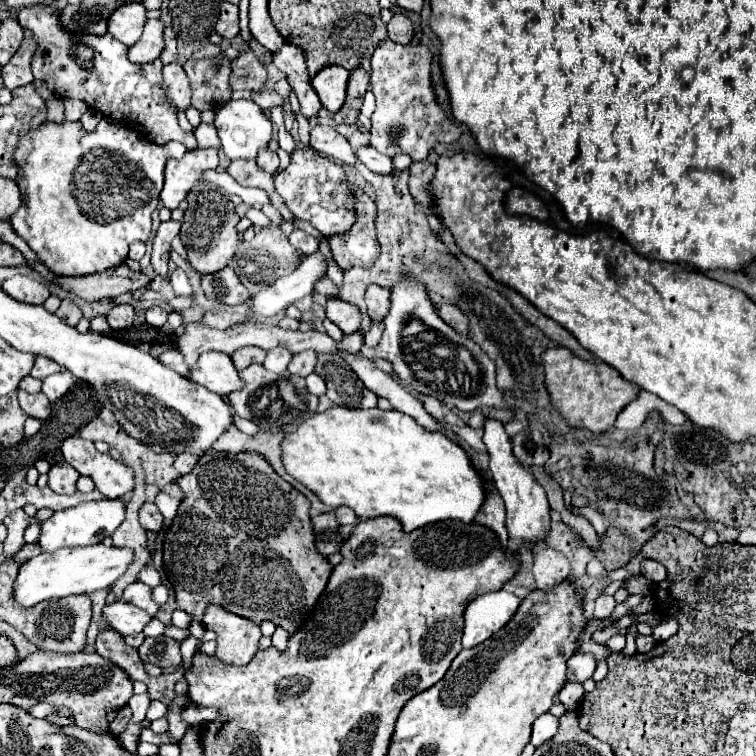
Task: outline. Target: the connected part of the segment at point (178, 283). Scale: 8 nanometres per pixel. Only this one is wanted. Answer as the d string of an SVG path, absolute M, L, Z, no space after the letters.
M176 268L176 270L170 274L170 280L172 280L172 286L174 286L174 292L176 292L176 294L192 296L192 288L190 288L190 282L188 282L184 270Z

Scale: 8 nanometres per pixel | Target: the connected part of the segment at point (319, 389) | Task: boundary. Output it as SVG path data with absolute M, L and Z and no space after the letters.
M318 374L306 376L306 386L308 386L308 392L312 392L318 398L324 396L324 392L326 392L326 384L324 384L324 380Z

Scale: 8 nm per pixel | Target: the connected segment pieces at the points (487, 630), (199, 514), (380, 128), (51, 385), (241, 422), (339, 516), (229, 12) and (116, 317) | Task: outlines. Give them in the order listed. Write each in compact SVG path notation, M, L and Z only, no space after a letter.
M506 590L490 592L472 600L464 612L462 646L474 648L496 634L516 614L520 602L518 596Z
M208 452L204 454L198 464L194 466L192 472L180 476L178 480L178 488L184 492L184 500L180 502L178 506L178 512L176 512L176 518L174 522L168 526L166 530L166 536L164 536L164 548L162 548L162 568L174 588L174 594L176 594L176 606L184 612L188 612L192 618L196 620L202 620L202 612L208 604L218 604L222 608L226 608L228 612L234 612L238 616L244 616L256 624L260 624L262 620L272 620L274 624L282 626L284 630L288 630L288 634L292 634L300 624L302 624L302 618L314 608L318 596L324 592L326 588L326 582L328 582L328 576L332 572L332 566L328 564L328 560L324 556L318 554L316 546L314 546L314 534L312 534L312 522L310 522L310 516L308 516L308 510L310 510L310 500L298 492L292 484L288 484L284 478L280 478L274 468L268 464L268 460L258 454L258 452L238 452L238 454L224 454L224 452Z
M384 40L372 54L370 88L376 96L376 110L372 114L370 146L390 158L408 154L414 162L426 160L434 144L454 142L460 136L458 126L448 120L448 116L436 104L430 86L430 62L432 54L422 44L402 46L392 40Z
M62 370L62 372L58 372L58 374L52 374L52 376L44 378L44 382L42 382L42 392L48 396L50 402L54 402L54 400L58 400L60 396L68 394L74 386L76 386L76 378L74 378L70 372Z
M234 415L233 425L241 432L248 435L254 435L259 431L259 427L254 424L254 422L240 418L237 415Z
M338 506L336 510L334 510L334 516L336 516L336 520L338 520L338 524L354 524L356 520L358 520L358 516L352 512L352 508L348 508L348 506Z
M222 2L220 6L220 16L216 22L216 32L222 38L234 38L238 34L238 6Z
M118 304L114 306L110 312L108 312L108 324L112 330L124 330L124 328L130 328L132 322L134 322L134 308L132 304Z

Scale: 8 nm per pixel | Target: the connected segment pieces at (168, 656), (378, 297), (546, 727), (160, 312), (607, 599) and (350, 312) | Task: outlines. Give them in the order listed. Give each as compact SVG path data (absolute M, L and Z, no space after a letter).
M158 636L158 638L146 638L142 646L138 648L140 658L144 662L152 662L162 668L176 668L182 664L182 654L180 654L180 642L168 638L168 636Z
M370 286L366 290L366 304L368 304L368 314L374 322L384 320L384 316L388 314L388 296L390 290L380 288L380 286Z
M546 712L546 714L536 718L536 722L532 726L532 740L530 742L534 746L540 746L542 742L550 740L556 734L556 730L558 730L558 718Z
M150 306L146 310L146 322L154 328L162 328L166 324L166 310L160 306Z
M598 596L594 602L594 616L596 618L610 618L614 606L616 606L616 600L612 596Z
M330 298L326 306L326 318L330 318L344 334L354 334L360 328L362 314L356 304L348 304L340 298Z

